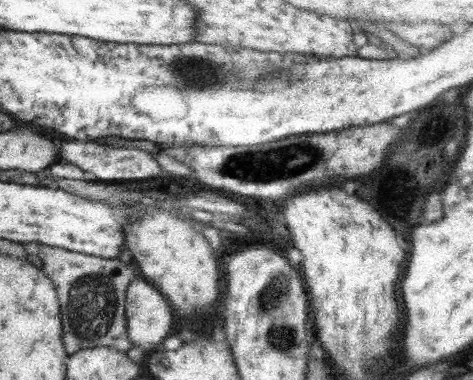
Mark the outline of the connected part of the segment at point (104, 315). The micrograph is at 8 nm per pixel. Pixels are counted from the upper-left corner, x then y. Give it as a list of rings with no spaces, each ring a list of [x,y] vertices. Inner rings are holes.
[[[37,245],[38,258],[44,262],[44,274],[52,278],[62,316],[62,340],[69,355],[86,348],[110,346],[127,352],[133,344],[128,338],[126,326],[126,291],[138,274],[133,262],[123,264],[119,258],[100,258],[92,254],[80,254],[56,246]]]

